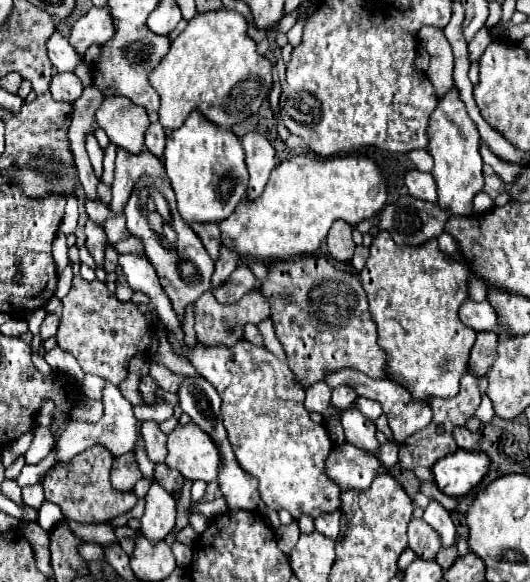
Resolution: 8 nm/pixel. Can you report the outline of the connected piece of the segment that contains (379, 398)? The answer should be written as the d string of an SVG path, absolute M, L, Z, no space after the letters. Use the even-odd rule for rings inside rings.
M341 369L341 371L337 371L337 373L331 373L331 375L325 379L325 383L329 385L329 389L335 389L337 385L349 385L349 387L355 389L355 393L357 393L359 397L373 399L373 401L381 403L383 413L385 413L385 417L387 417L387 421L389 421L389 427L391 427L391 431L393 431L397 443L403 443L403 441L405 441L407 437L411 437L415 431L425 429L425 427L431 423L431 419L433 419L429 405L425 405L425 403L415 403L405 387L401 387L401 385L397 385L397 383L391 383L391 381L387 381L387 379L369 379L365 373L359 373L359 371L353 371L353 369Z

